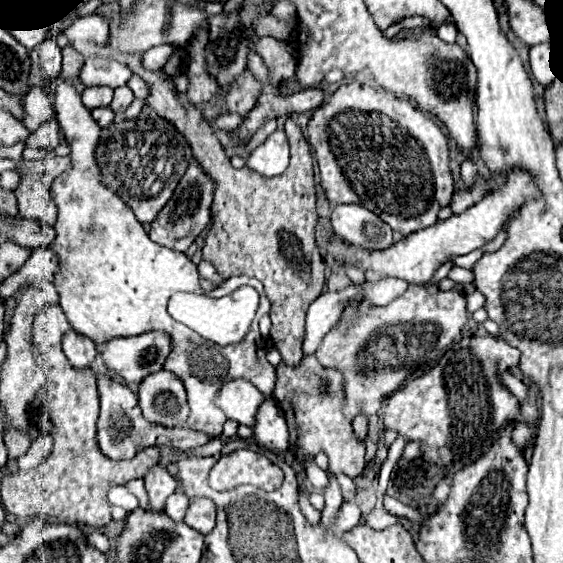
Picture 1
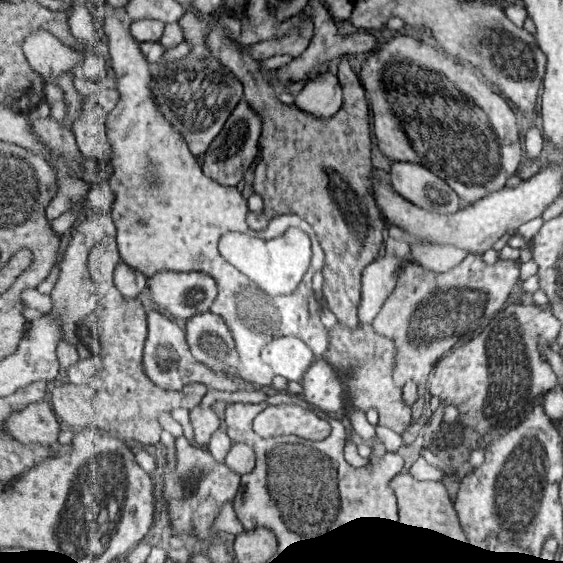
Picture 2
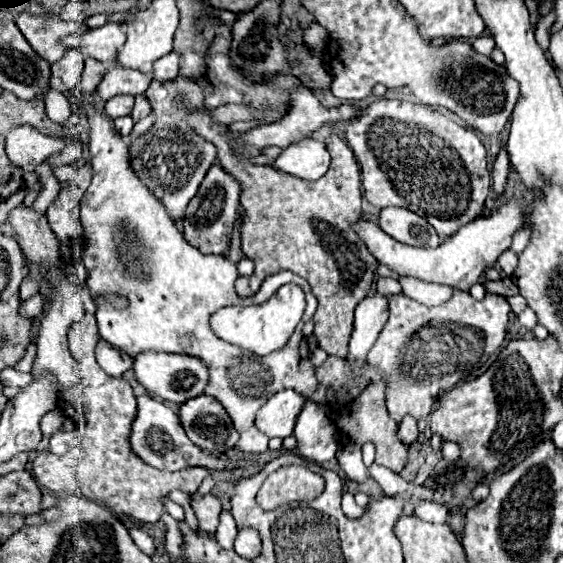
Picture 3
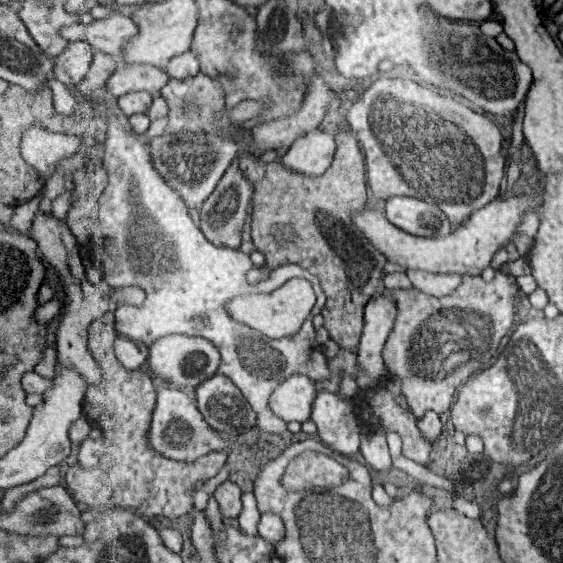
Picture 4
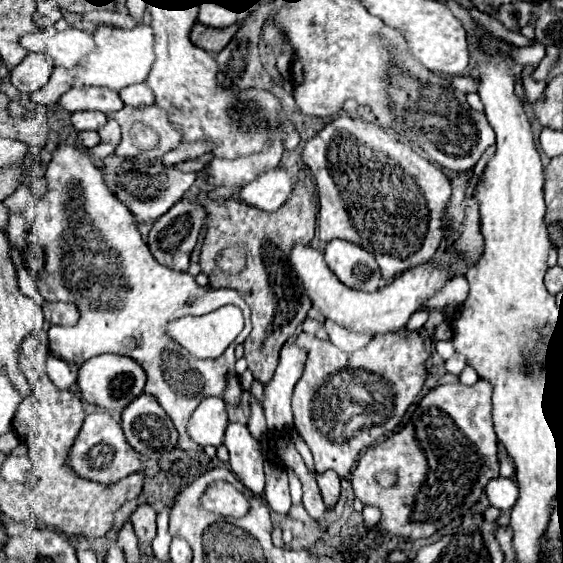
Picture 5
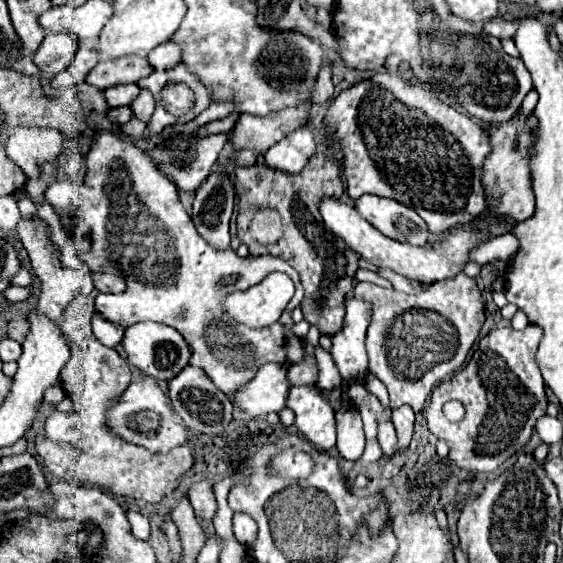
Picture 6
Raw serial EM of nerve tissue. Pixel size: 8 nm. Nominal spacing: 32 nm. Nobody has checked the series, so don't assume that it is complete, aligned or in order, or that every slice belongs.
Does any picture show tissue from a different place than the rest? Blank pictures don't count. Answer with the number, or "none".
none

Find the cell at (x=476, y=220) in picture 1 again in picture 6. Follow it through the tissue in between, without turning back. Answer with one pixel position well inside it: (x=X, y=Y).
(x=416, y=264)

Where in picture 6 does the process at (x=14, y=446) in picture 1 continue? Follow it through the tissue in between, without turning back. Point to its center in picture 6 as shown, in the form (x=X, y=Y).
(x=54, y=394)

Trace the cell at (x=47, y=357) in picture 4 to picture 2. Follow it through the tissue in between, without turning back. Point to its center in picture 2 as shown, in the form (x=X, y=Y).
(x=46, y=286)

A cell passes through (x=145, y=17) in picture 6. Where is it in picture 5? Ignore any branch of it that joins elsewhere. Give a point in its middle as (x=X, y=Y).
(x=122, y=57)

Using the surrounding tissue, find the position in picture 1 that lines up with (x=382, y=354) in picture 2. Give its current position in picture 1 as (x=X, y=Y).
(x=327, y=387)

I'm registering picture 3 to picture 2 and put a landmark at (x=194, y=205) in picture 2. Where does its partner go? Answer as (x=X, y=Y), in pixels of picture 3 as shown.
(x=177, y=280)

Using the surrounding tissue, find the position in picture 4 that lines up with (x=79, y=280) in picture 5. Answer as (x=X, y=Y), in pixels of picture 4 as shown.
(x=142, y=265)

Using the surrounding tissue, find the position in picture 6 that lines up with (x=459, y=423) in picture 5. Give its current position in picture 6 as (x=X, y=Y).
(x=511, y=364)

